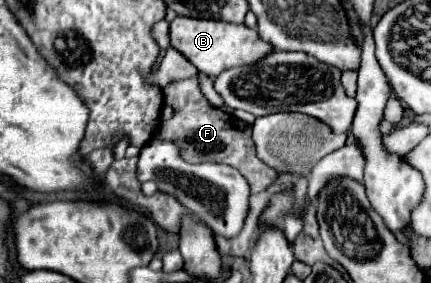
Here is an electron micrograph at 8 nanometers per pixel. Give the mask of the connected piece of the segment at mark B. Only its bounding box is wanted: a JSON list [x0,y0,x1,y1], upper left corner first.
[170,16,274,76]

